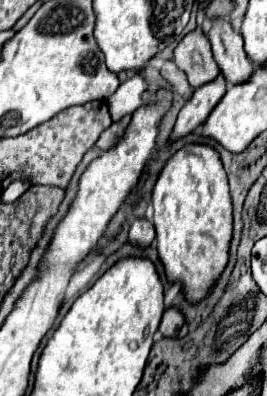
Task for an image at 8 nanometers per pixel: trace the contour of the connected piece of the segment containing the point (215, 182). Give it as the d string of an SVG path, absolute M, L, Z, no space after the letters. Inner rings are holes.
M185 144L163 166L153 188L157 250L171 282L181 280L187 300L199 302L227 264L233 232L231 196L221 156L209 144Z

